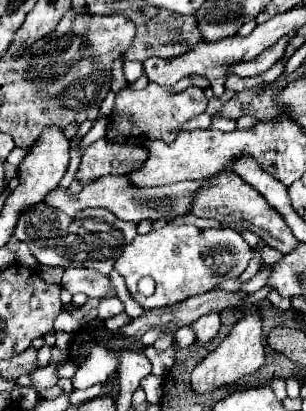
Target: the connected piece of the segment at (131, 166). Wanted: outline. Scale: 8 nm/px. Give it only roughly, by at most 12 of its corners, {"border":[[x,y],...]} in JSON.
{"border":[[101,138],[83,150],[69,186],[77,194],[105,174],[137,170],[145,146]]}

